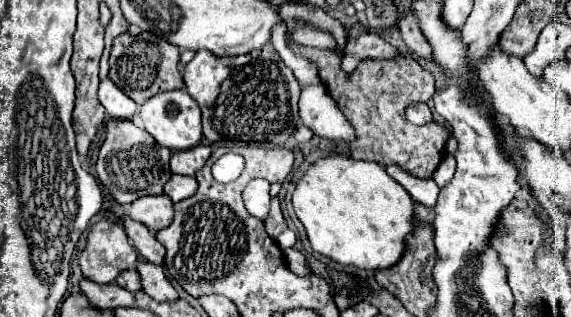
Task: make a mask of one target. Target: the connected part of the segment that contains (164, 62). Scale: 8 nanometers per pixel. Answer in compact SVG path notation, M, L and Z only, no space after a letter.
M141 32L137 36L133 34L121 34L113 42L111 58L109 58L111 70L109 78L137 104L145 102L147 98L165 92L165 90L177 90L183 88L183 76L179 74L179 48L169 44L167 40L151 34L151 32Z

